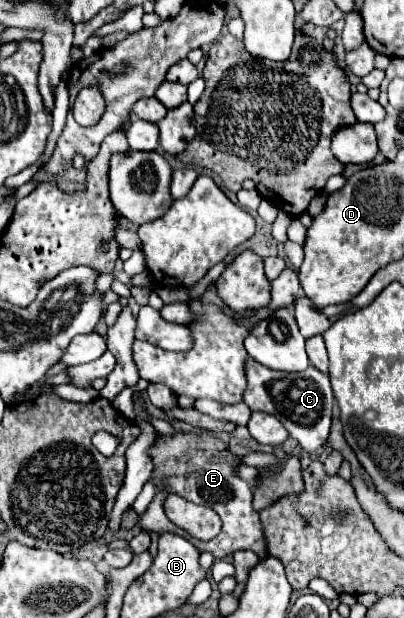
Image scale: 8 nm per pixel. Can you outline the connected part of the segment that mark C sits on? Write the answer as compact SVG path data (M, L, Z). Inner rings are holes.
M247 359L245 379L247 387L243 401L251 411L265 411L275 415L285 425L289 435L297 439L299 445L309 453L315 453L325 445L333 417L333 391L325 373L317 371L315 367L309 367L301 373L281 373L261 367L261 363L253 359Z

